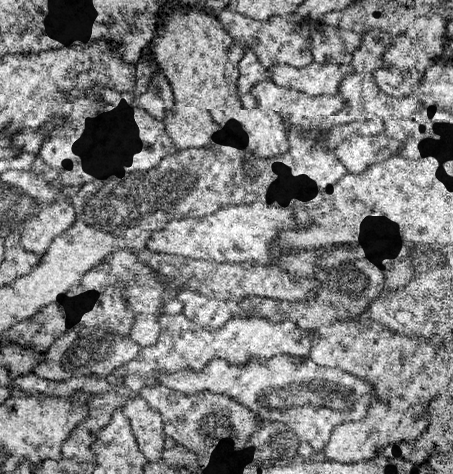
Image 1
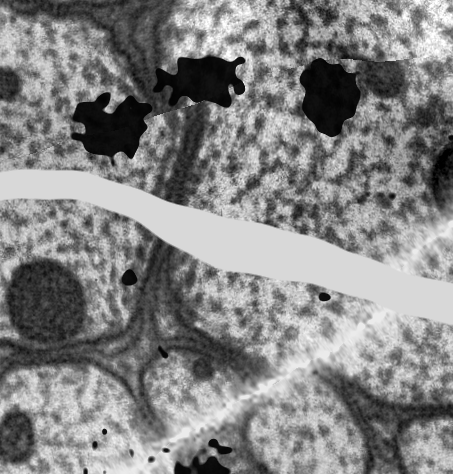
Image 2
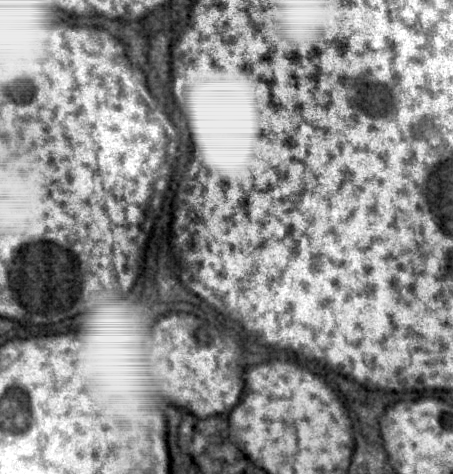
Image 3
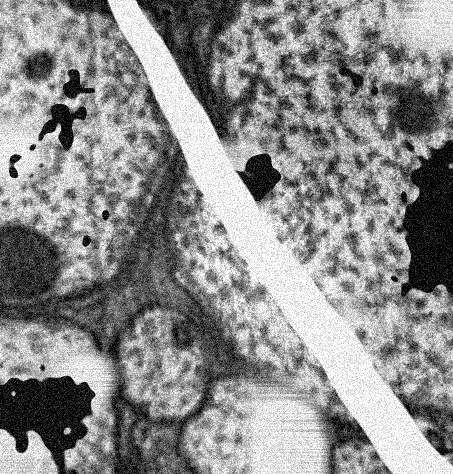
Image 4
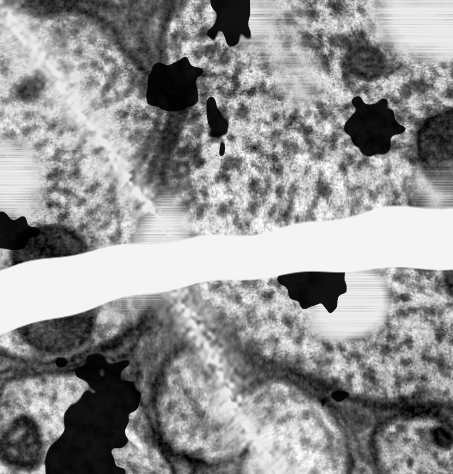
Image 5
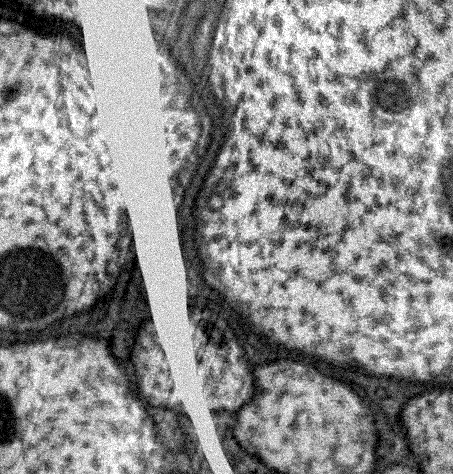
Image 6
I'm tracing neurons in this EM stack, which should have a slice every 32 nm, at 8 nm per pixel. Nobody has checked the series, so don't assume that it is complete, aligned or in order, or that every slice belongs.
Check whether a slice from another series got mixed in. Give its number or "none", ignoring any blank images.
1

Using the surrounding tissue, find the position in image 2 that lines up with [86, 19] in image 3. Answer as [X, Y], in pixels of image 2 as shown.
[70, 8]

